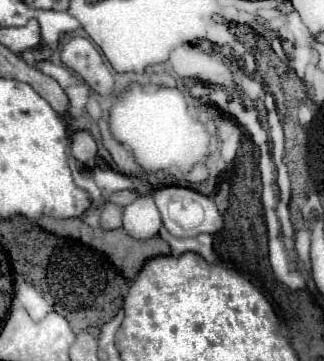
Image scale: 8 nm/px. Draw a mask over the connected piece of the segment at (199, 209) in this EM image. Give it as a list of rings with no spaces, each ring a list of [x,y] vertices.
[[[161,187],[153,193],[165,229],[175,237],[217,233],[223,217],[211,197],[185,187]]]

